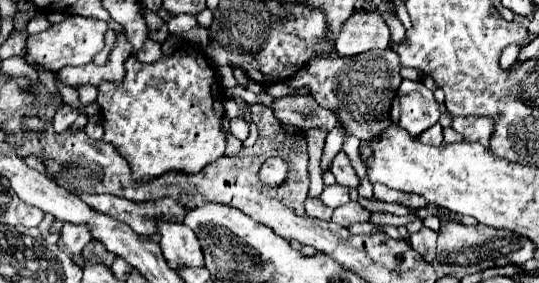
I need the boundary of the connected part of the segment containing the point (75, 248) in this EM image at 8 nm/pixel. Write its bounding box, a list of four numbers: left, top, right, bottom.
[60,223,92,255]

